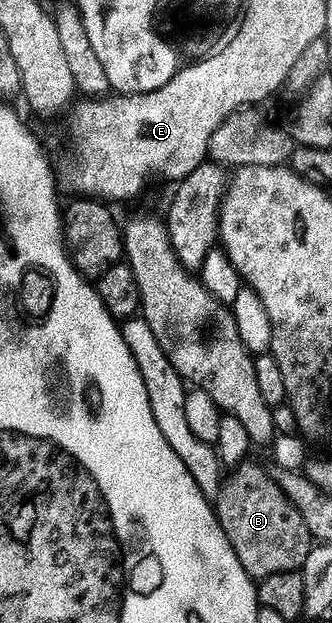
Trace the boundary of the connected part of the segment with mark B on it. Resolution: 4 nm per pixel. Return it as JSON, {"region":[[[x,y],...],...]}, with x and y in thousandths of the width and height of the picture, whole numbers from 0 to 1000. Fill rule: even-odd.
{"region":[[[723,745],[675,767],[666,790],[648,799],[654,838],[753,926],[783,929],[904,915],[937,880],[925,839],[855,783],[810,767],[792,748],[744,745]]]}

